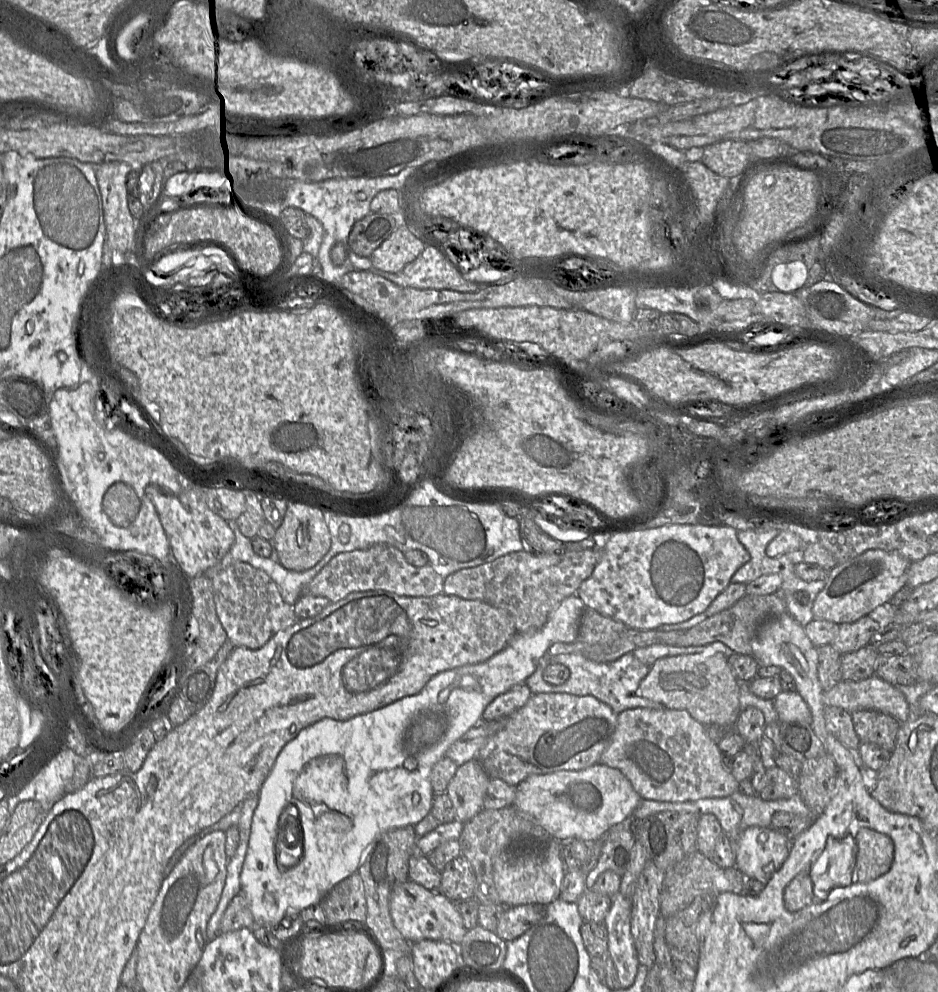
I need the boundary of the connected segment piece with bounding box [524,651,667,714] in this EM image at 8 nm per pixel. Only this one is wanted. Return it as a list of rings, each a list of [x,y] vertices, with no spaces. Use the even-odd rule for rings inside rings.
[[[547,653],[540,660],[535,672],[524,682],[532,695],[541,693],[568,693],[578,696],[593,696],[607,704],[616,713],[634,708],[667,709],[661,703],[639,697],[636,690],[646,677],[650,667],[639,661],[633,653],[627,653],[611,662],[595,662],[579,654],[558,654],[550,656]],[[559,663],[569,669],[569,678],[560,685],[552,685],[543,679],[543,671],[549,664]]]

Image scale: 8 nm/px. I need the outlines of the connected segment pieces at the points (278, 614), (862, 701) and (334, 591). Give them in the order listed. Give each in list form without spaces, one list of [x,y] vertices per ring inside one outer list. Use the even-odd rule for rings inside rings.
[[[245,562],[231,563],[211,579],[214,601],[218,617],[227,633],[227,638],[235,647],[244,646],[250,649],[262,647],[274,634],[285,629],[296,621],[293,605],[286,603],[277,584],[263,570]]]
[[[876,675],[861,681],[840,681],[823,695],[824,706],[836,706],[850,713],[875,710],[904,723],[911,718],[911,708],[904,694]]]
[[[376,544],[366,549],[335,555],[309,583],[302,587],[300,596],[323,596],[332,603],[344,599],[350,593],[367,590],[385,590],[399,596],[431,597],[443,593],[443,582],[444,579],[429,564],[421,567],[412,566],[397,548],[388,544]]]

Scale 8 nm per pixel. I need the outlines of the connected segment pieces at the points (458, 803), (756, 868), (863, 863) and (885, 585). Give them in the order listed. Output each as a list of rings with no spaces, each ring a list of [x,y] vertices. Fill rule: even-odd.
[[[477,760],[458,766],[446,789],[457,820],[465,823],[483,810],[489,781],[490,777]]]
[[[751,826],[737,837],[735,867],[746,878],[766,884],[778,871],[790,851],[788,838],[773,828]]]
[[[861,828],[855,836],[855,843],[853,883],[873,881],[890,870],[895,848],[889,836],[870,828]]]
[[[882,549],[867,550],[847,562],[838,563],[826,575],[825,586],[814,600],[814,620],[826,620],[840,625],[881,613],[888,607],[893,595],[906,585],[910,563],[899,553]]]

